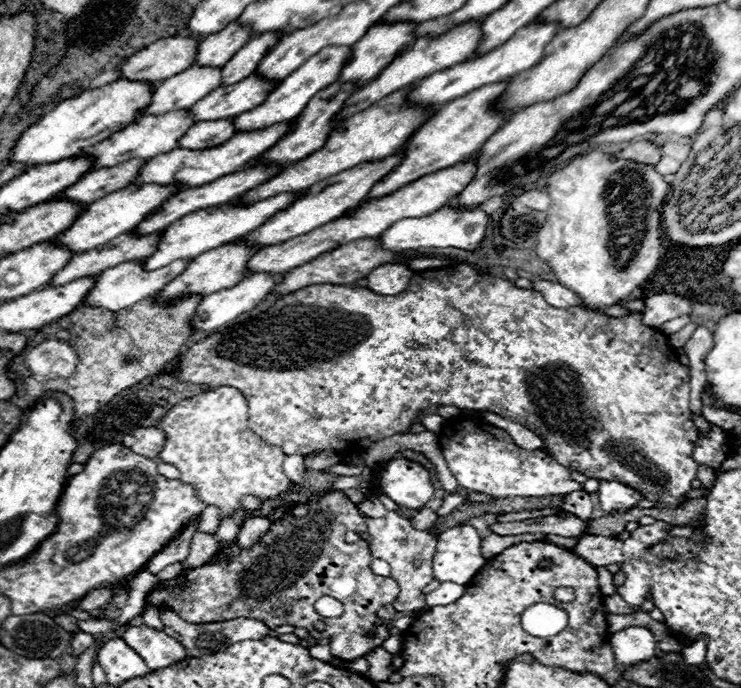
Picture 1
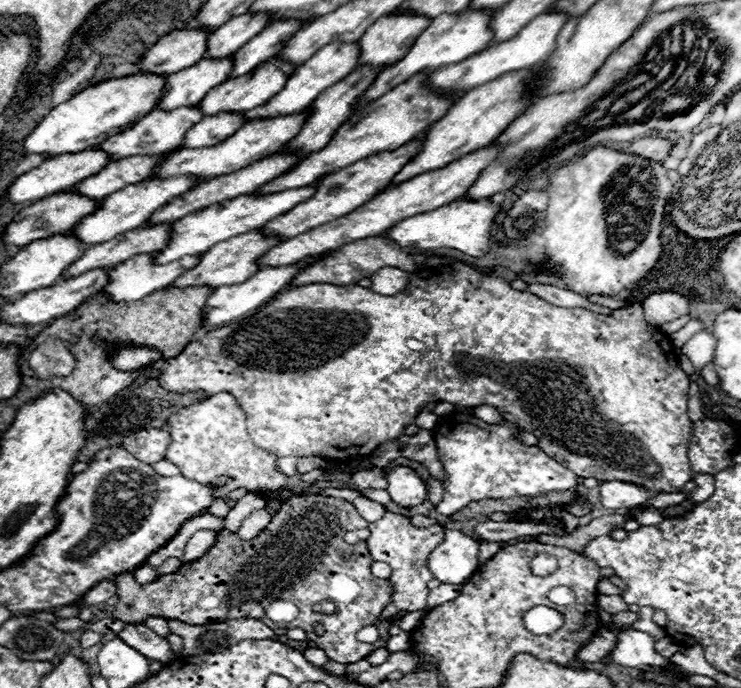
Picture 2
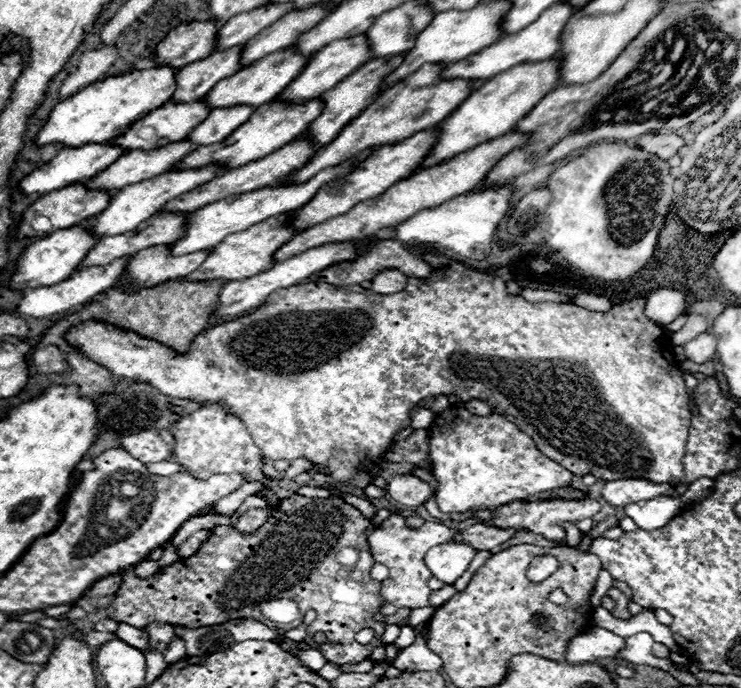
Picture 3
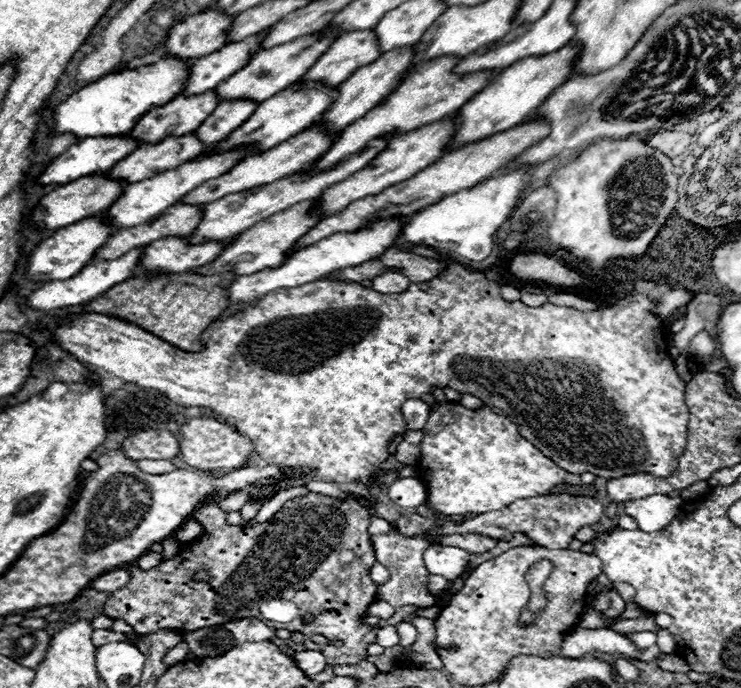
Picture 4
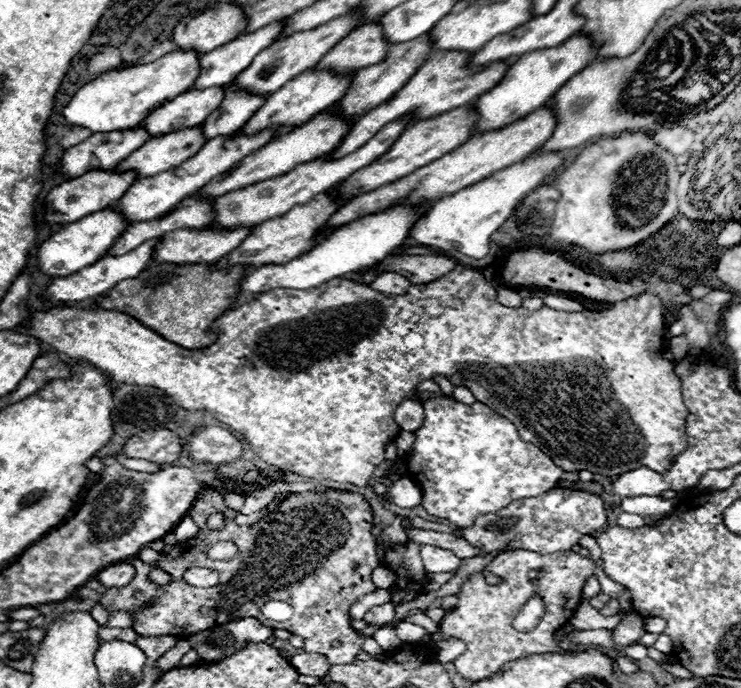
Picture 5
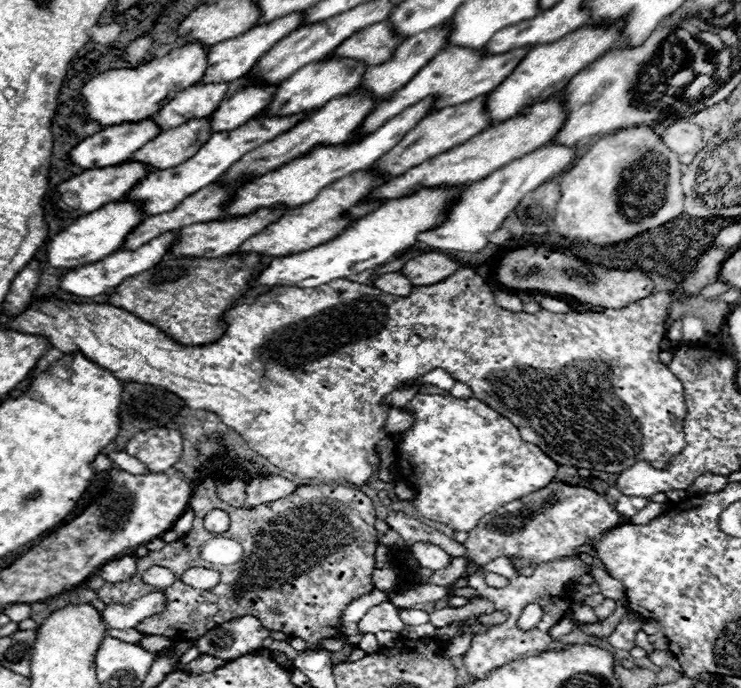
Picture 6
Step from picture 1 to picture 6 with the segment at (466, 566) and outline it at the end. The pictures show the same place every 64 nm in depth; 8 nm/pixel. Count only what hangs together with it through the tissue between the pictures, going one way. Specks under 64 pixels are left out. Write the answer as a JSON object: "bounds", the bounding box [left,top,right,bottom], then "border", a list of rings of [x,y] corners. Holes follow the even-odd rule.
{"bounds":[412,544,450,570],"border":[[[418,544],[418,546],[412,546],[412,554],[420,560],[420,566],[422,568],[428,568],[428,570],[442,570],[450,564],[450,554],[446,554],[442,548],[438,546],[430,546],[430,544]]]}

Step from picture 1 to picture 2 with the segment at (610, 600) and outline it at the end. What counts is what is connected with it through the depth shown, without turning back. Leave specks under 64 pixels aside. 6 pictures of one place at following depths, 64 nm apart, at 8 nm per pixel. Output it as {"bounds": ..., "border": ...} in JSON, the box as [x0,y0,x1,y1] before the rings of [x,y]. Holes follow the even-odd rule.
{"bounds":[598,596,628,614],"border":[[[600,596],[598,606],[610,614],[618,614],[628,610],[628,604],[622,600],[622,596]]]}

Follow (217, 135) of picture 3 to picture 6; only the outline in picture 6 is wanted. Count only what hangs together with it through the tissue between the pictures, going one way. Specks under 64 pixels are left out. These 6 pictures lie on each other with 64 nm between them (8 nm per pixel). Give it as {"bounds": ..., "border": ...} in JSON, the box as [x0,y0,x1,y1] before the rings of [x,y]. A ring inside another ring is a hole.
{"bounds":[210,76,276,132],"border":[[[246,76],[238,78],[238,82],[230,82],[222,106],[210,114],[210,132],[230,132],[246,124],[264,106],[268,106],[274,94],[276,86],[254,84]]]}

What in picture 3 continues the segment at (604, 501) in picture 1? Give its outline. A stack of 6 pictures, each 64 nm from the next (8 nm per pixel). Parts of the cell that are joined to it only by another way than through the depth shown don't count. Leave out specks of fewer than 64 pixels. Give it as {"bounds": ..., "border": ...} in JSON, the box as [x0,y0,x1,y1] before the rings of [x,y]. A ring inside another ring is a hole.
{"bounds":[602,480,676,506],"border":[[[610,480],[602,488],[602,498],[610,506],[628,506],[642,500],[652,500],[656,496],[672,496],[676,486],[654,486],[646,480]]]}

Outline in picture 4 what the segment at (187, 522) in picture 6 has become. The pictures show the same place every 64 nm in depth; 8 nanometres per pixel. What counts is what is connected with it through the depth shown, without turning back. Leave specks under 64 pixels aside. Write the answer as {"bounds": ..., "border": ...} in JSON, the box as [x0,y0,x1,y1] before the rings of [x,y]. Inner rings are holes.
{"bounds":[176,522,202,542],"border":[[[186,522],[186,526],[182,530],[178,530],[176,538],[178,538],[178,542],[188,542],[188,540],[196,538],[198,534],[202,534],[202,526],[198,526],[196,522]]]}

